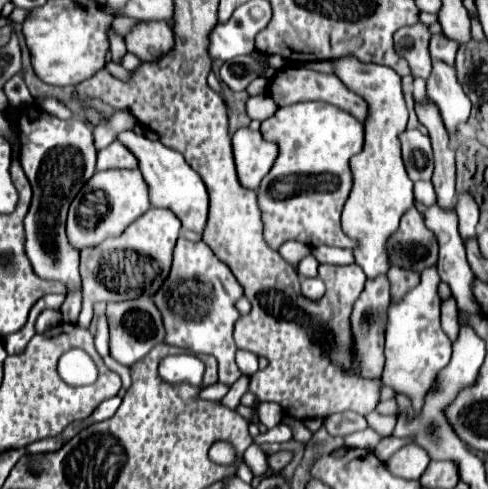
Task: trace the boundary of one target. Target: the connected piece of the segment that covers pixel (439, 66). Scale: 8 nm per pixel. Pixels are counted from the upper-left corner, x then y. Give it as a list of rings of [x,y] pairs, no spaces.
[[[433,62],[433,72],[427,80],[427,94],[439,108],[449,136],[453,136],[457,128],[469,120],[471,112],[471,100],[467,100],[455,68],[445,62]]]

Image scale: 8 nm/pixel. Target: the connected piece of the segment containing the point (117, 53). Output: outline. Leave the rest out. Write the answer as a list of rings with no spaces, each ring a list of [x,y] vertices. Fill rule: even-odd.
[[[109,30],[109,44],[111,44],[111,56],[113,56],[113,62],[121,64],[123,56],[127,54],[127,48],[125,48],[125,40],[121,36],[117,36],[113,30]]]

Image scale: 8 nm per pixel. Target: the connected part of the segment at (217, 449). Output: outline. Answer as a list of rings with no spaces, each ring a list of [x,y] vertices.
[[[217,442],[211,450],[209,450],[209,456],[215,456],[215,462],[219,464],[231,464],[235,460],[235,452],[233,452],[233,446],[227,444],[227,442]]]

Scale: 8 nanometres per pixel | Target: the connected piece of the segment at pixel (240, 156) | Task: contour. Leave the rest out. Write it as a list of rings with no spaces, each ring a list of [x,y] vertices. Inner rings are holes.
[[[247,126],[233,134],[233,154],[239,182],[245,188],[259,190],[263,176],[267,176],[279,156],[279,146],[263,140],[259,130],[251,130]]]

